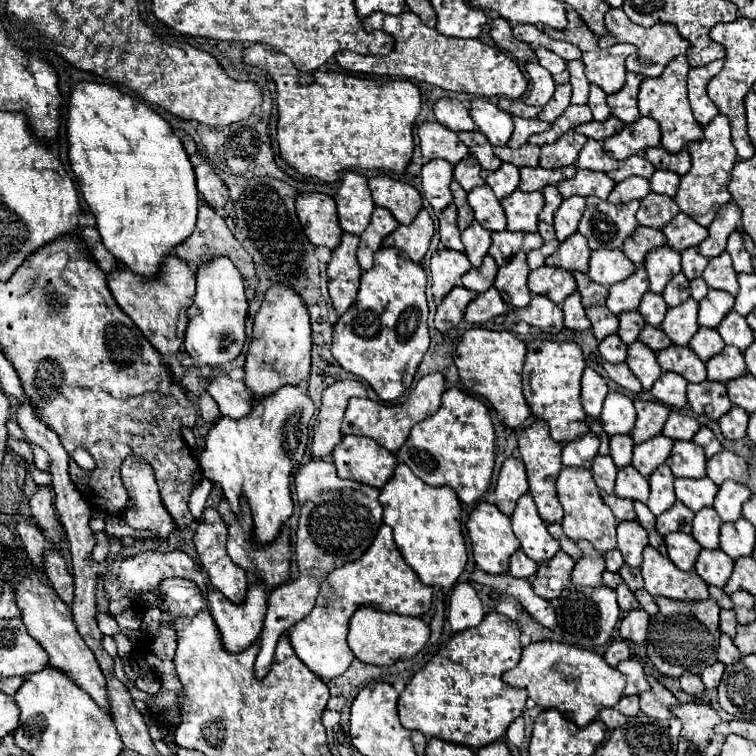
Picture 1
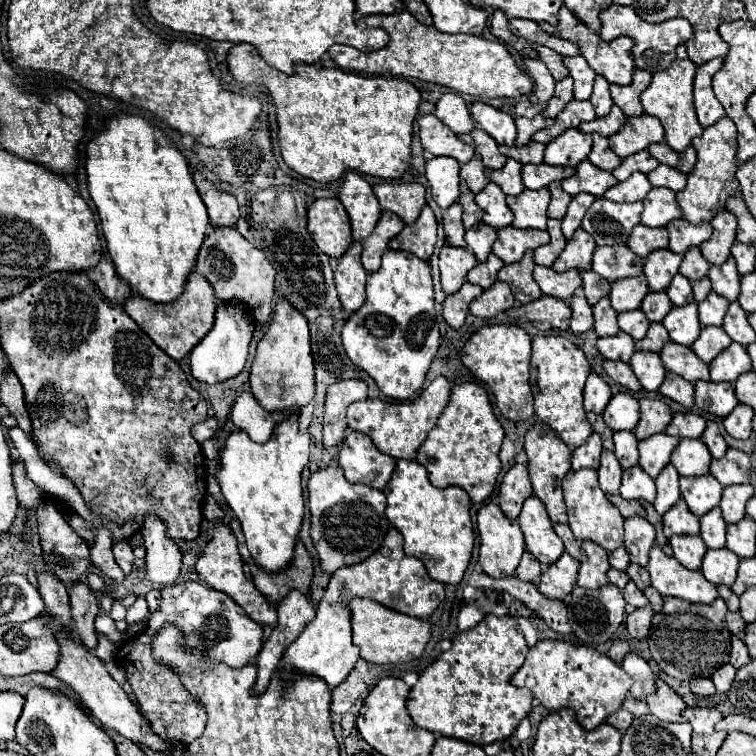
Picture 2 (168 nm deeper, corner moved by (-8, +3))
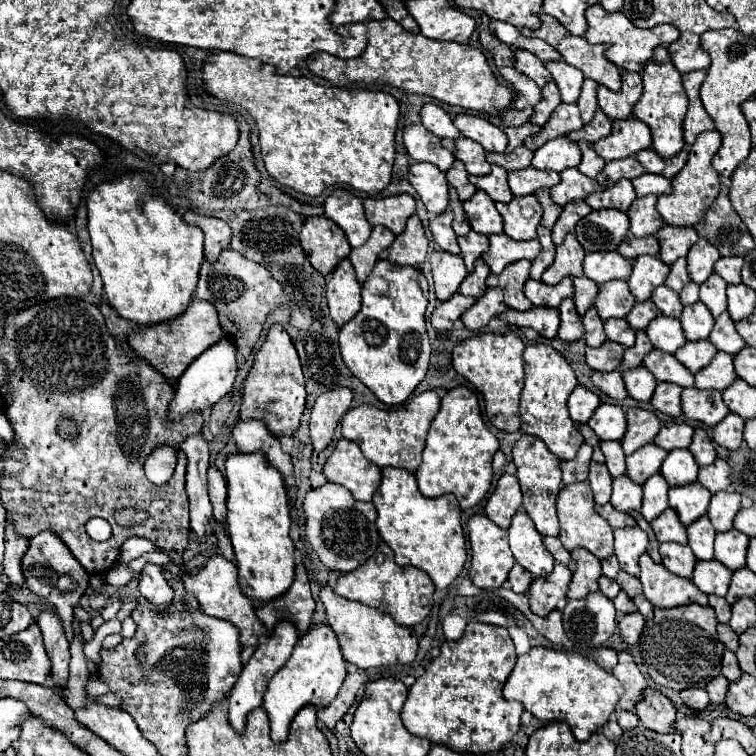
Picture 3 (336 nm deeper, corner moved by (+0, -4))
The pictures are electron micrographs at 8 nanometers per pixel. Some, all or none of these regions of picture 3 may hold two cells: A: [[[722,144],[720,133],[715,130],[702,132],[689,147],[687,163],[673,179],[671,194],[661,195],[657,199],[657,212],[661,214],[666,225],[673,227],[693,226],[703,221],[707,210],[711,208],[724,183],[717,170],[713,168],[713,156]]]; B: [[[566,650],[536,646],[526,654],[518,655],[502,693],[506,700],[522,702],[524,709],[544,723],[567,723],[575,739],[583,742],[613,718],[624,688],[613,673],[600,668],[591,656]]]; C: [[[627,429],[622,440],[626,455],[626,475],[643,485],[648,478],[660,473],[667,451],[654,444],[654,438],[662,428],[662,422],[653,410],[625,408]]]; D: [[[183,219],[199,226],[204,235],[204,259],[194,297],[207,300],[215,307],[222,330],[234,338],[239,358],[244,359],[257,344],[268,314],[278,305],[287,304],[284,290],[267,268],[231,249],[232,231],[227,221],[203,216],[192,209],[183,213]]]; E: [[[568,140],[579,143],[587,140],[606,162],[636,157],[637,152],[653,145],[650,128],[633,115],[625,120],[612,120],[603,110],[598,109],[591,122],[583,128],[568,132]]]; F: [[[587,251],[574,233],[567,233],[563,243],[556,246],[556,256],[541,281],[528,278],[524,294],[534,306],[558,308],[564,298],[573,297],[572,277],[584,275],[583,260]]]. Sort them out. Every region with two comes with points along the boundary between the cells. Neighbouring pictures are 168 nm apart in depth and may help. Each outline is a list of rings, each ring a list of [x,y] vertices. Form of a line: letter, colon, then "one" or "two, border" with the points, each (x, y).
A: one
B: one
C: two, border (653, 443), (646, 443), (626, 455)
D: two, border (229, 247), (223, 249), (213, 260), (204, 259)
E: two, border (612, 120), (610, 133), (593, 143)
F: two, border (571, 277), (566, 276), (561, 281), (553, 284), (541, 281)

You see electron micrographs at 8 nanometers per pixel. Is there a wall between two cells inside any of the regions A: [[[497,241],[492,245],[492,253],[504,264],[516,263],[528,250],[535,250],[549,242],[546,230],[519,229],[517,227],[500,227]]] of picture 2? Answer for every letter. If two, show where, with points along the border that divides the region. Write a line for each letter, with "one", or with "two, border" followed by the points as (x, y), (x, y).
A: one

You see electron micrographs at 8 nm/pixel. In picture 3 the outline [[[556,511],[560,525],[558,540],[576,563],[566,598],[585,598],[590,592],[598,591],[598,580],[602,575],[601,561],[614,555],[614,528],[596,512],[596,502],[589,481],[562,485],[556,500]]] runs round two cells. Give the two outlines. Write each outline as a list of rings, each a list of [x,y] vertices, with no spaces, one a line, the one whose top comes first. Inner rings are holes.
[[[589,481],[562,485],[556,500],[556,511],[560,525],[558,540],[569,553],[579,548],[589,550],[599,561],[614,555],[614,528],[596,512],[596,502]]]
[[[581,548],[572,550],[570,554],[575,560],[576,569],[572,571],[566,598],[585,598],[590,592],[598,591],[598,580],[602,575],[601,561],[589,550]]]

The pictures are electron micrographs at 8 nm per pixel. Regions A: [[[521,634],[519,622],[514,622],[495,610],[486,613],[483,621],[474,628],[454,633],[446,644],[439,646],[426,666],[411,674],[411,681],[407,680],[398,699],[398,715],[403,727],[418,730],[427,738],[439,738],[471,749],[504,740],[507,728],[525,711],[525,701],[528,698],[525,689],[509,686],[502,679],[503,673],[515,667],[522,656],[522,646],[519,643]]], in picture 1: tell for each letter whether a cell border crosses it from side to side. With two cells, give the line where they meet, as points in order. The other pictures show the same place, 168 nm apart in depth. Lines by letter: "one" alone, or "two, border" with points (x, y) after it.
A: one

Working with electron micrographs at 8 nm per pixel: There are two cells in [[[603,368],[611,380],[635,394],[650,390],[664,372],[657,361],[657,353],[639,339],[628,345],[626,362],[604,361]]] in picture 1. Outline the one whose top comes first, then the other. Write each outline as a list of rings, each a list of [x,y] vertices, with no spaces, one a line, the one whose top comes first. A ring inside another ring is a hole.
[[[639,339],[628,345],[626,364],[639,379],[643,391],[650,390],[664,372],[657,361],[657,353]]]
[[[604,361],[603,368],[605,368],[607,376],[621,386],[621,388],[625,388],[625,390],[629,390],[635,394],[643,391],[639,379],[631,372],[631,369],[628,368],[626,362],[612,363]]]

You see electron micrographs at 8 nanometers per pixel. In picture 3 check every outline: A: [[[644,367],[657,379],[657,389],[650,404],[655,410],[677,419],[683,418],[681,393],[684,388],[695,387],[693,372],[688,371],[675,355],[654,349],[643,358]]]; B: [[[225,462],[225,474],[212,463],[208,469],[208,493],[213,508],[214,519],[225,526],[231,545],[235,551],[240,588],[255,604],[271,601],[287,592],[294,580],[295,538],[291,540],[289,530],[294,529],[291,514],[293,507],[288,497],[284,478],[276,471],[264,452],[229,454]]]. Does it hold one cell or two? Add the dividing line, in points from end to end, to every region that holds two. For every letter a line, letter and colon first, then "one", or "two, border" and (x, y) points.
A: two, border (658, 382), (670, 381), (683, 388)
B: two, border (224, 475), (226, 485), (225, 525)

